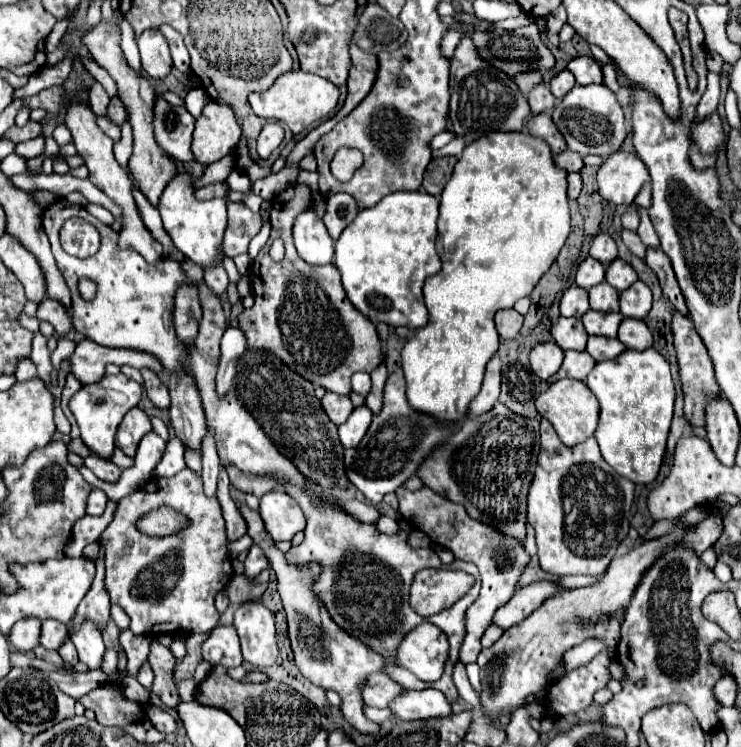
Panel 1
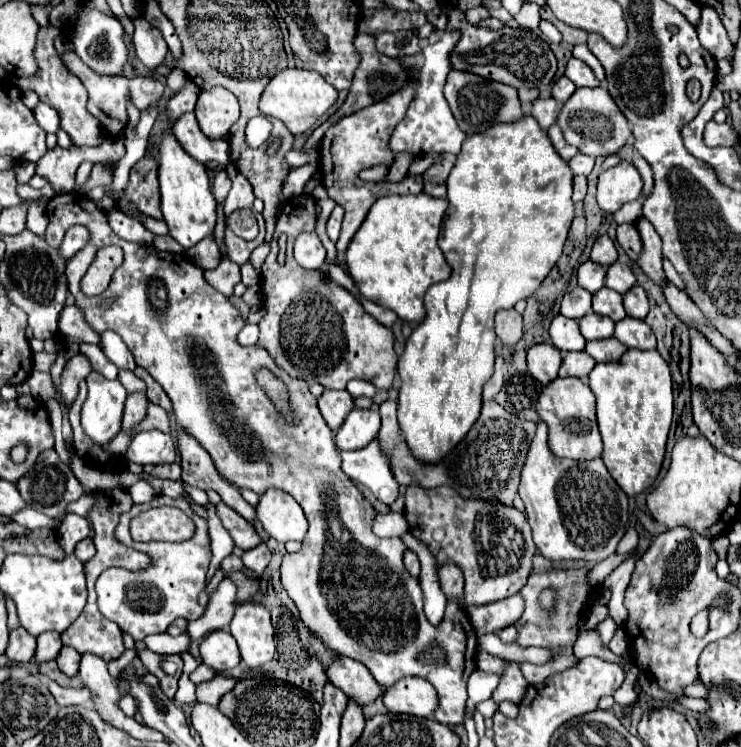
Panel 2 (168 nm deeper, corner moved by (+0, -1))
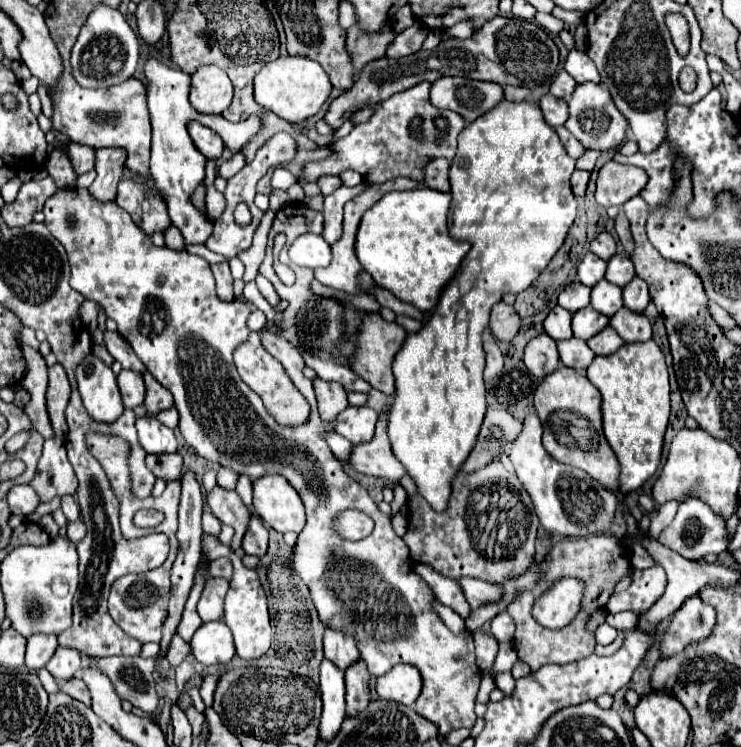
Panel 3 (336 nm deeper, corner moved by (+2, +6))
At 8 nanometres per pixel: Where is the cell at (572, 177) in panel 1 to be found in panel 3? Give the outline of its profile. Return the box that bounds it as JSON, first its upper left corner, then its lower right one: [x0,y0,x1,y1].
[570,171,590,197]

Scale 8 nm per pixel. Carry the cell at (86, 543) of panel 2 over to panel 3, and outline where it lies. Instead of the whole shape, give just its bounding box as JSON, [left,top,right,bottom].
[66,519,86,543]

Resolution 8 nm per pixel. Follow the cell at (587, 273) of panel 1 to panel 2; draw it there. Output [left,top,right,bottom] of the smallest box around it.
[578,260,606,294]

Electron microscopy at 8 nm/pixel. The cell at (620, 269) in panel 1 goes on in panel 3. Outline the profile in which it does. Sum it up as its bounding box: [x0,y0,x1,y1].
[606,255,636,287]

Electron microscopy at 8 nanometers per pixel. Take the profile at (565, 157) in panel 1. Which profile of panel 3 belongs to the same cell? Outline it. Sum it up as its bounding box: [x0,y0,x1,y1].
[576,151,598,171]

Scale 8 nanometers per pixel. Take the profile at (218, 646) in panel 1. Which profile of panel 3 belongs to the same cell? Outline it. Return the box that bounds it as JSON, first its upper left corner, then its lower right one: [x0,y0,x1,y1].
[192,621,234,665]

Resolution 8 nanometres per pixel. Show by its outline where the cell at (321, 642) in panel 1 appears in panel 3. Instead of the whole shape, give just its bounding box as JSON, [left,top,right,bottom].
[158,473,202,657]

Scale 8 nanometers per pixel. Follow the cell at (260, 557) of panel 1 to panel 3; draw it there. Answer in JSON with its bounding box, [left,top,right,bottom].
[242,513,268,557]

